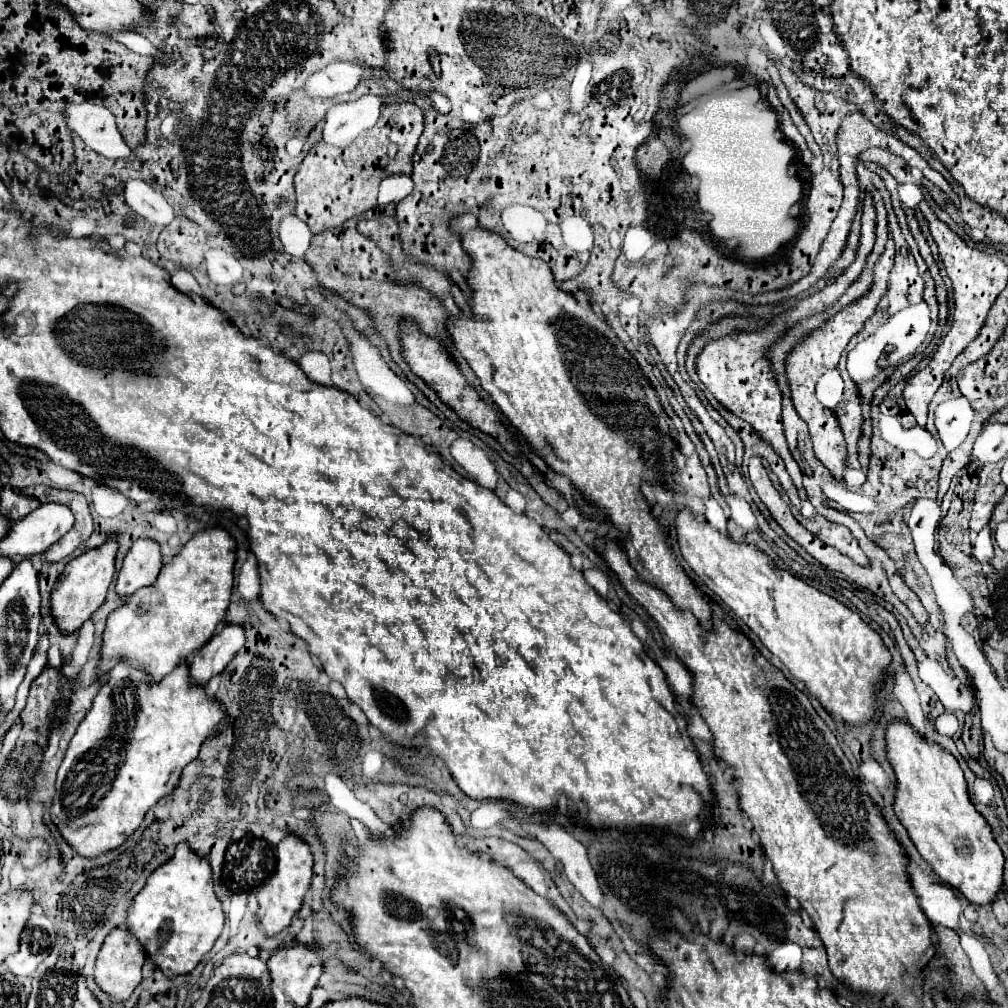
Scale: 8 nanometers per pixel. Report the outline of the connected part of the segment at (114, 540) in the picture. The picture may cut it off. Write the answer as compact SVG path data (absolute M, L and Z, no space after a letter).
M110 535L100 547L88 549L86 553L74 557L58 577L52 591L52 615L64 633L76 631L104 603L112 577L116 573L116 553L118 553L118 537Z

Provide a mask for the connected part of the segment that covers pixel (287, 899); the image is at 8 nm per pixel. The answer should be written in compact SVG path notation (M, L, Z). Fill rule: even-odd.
M286 833L284 839L276 845L274 871L270 873L270 877L264 879L264 883L260 885L260 893L258 893L258 901L260 901L258 921L262 923L262 927L268 935L274 935L274 933L282 931L284 927L288 927L292 917L300 911L302 899L304 899L306 891L310 889L312 867L314 867L314 857L310 853L308 843L304 839L300 839L296 833Z

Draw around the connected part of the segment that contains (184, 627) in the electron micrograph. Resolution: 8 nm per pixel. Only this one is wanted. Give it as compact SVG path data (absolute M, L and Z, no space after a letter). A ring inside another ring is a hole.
M208 527L208 529L200 531L200 533L196 533L196 535L182 547L182 551L180 551L172 561L168 561L168 563L162 565L160 575L158 575L158 579L156 579L154 585L144 587L144 589L138 589L136 593L132 593L132 595L128 597L128 601L124 601L124 605L120 605L116 611L110 613L108 623L106 623L106 631L104 631L104 643L102 643L102 663L100 663L100 667L98 667L100 677L104 677L120 659L128 659L128 661L132 663L132 667L144 667L144 669L152 675L152 681L160 681L164 675L172 673L174 667L178 665L178 661L180 661L180 659L186 659L194 649L202 647L202 645L214 635L214 631L218 629L218 625L224 621L226 609L228 609L228 605L230 605L230 591L232 591L232 581L234 581L234 563L236 563L236 541L232 539L232 535L230 535L226 529L222 529L222 527Z

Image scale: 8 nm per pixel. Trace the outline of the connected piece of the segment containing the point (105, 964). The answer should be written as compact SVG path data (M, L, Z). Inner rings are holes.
M114 927L108 933L108 937L106 937L106 941L104 941L104 945L102 945L100 953L98 953L94 979L100 985L100 989L110 995L112 1001L124 1001L124 999L128 999L132 995L136 985L142 981L144 961L146 961L144 947L140 947L136 937L124 927Z

